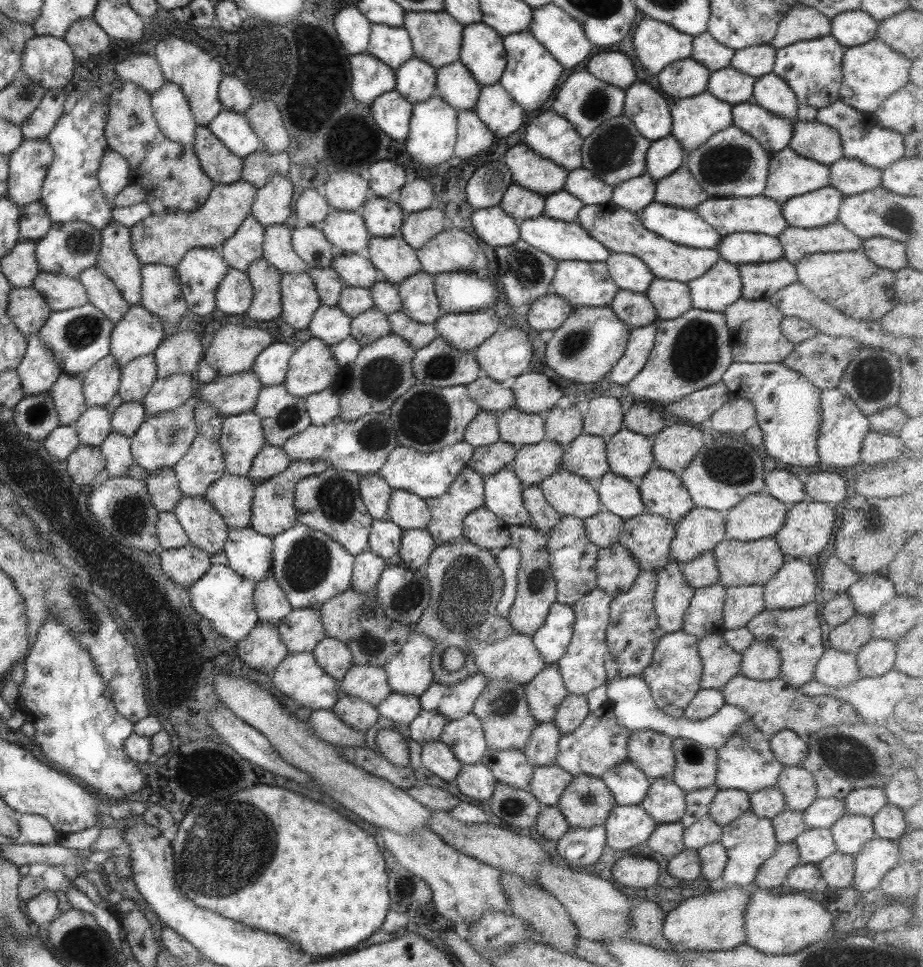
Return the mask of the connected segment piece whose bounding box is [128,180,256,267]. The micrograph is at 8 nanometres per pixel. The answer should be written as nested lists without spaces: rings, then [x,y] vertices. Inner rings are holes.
[[[243,180],[233,184],[217,183],[207,200],[193,212],[175,211],[171,214],[151,215],[130,226],[131,250],[139,264],[162,264],[174,267],[190,248],[218,249],[231,238],[243,219],[250,214],[256,188]]]

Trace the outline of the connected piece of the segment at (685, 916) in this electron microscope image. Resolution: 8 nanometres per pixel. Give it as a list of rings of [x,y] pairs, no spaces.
[[[730,888],[681,901],[663,918],[662,935],[667,942],[689,951],[727,951],[744,944],[743,910],[750,900],[748,889],[744,892]]]

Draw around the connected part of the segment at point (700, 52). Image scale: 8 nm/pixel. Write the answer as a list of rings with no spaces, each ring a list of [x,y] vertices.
[[[703,32],[692,38],[691,58],[702,64],[709,71],[730,66],[734,50],[719,44],[707,33]]]

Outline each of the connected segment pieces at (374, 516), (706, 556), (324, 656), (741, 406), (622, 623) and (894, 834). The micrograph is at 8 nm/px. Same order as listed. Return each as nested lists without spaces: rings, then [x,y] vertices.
[[[377,473],[359,476],[358,491],[372,520],[388,520],[387,506],[392,489]]]
[[[707,550],[693,560],[680,565],[685,582],[693,589],[718,584],[718,570],[712,551]]]
[[[327,636],[318,642],[312,654],[323,672],[337,681],[342,679],[347,670],[353,666],[353,659],[347,646]]]
[[[731,396],[710,416],[710,421],[711,428],[718,434],[742,434],[756,423],[755,408],[747,400]]]
[[[640,570],[634,583],[627,592],[612,597],[609,605],[608,625],[606,630],[607,655],[604,656],[604,669],[607,681],[624,676],[641,676],[642,670],[651,662],[657,641],[665,634],[657,624],[652,600],[656,589],[656,576],[652,571]]]
[[[886,803],[871,818],[874,834],[878,838],[896,841],[907,830],[904,810],[900,805]]]

